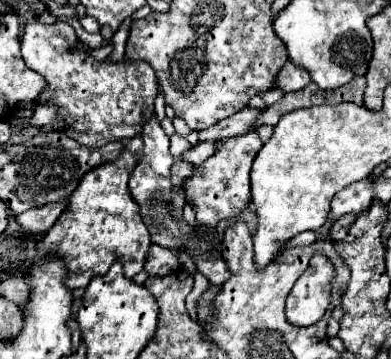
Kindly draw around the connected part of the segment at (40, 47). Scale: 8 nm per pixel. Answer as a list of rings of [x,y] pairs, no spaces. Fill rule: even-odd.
[[[33,19],[25,27],[21,53],[27,67],[45,79],[45,91],[37,97],[39,105],[57,105],[57,117],[51,121],[53,131],[61,131],[85,147],[99,149],[111,141],[131,139],[141,133],[143,119],[153,115],[157,97],[157,79],[149,63],[121,61],[99,63],[85,49],[73,49],[81,41],[67,23],[43,25]]]

